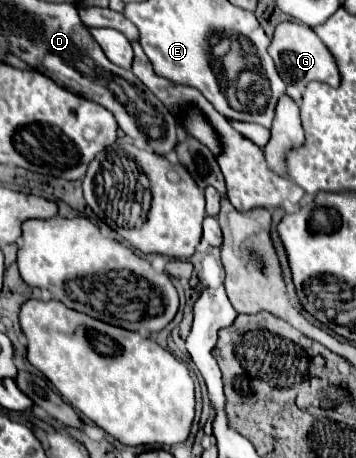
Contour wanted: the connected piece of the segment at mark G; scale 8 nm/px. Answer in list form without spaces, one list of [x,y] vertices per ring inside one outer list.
[[[281,22],[275,28],[275,36],[267,52],[273,58],[275,68],[285,84],[307,86],[309,82],[323,82],[333,88],[337,88],[339,84],[339,72],[333,56],[329,56],[329,50],[325,48],[325,44],[321,44],[319,36],[309,26],[303,26],[297,22]]]

